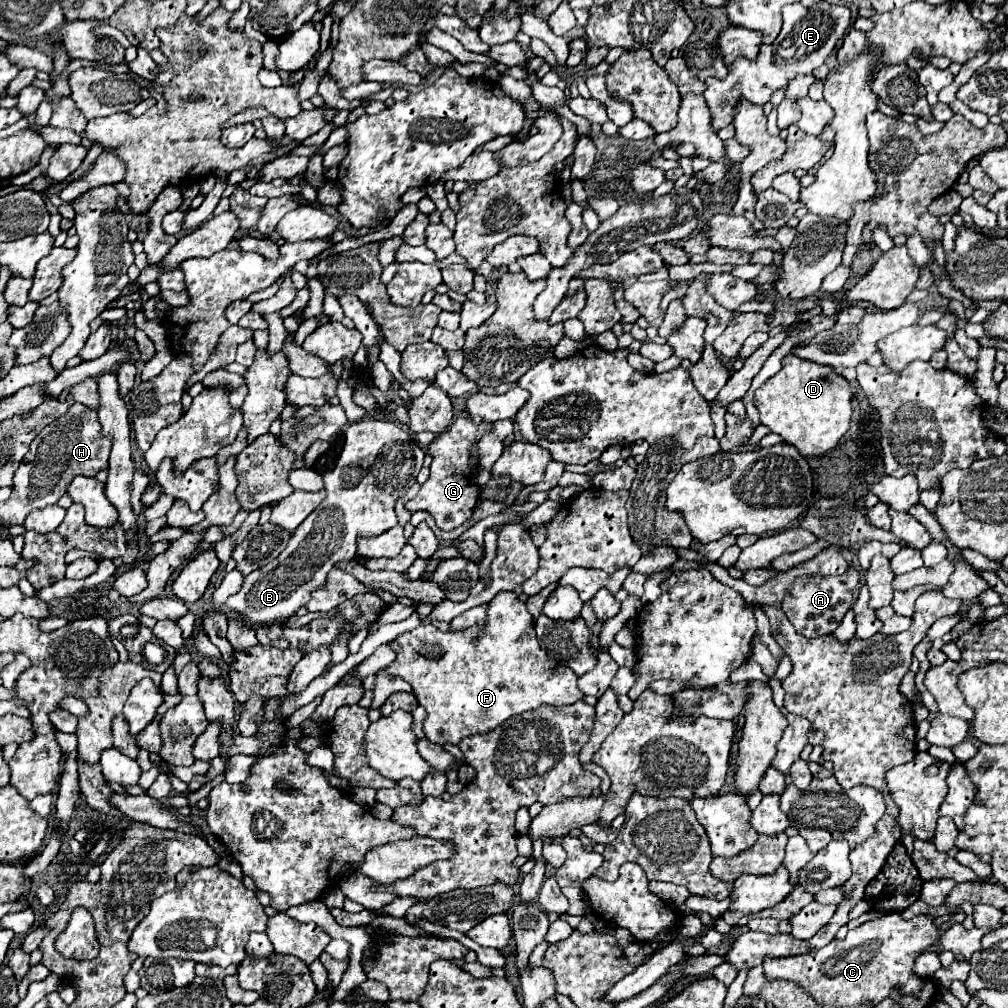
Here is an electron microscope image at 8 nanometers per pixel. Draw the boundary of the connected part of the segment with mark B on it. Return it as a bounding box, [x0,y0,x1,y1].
[227,418,423,626]

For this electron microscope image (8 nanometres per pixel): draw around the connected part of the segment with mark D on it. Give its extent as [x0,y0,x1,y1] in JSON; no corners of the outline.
[753,354,853,456]

